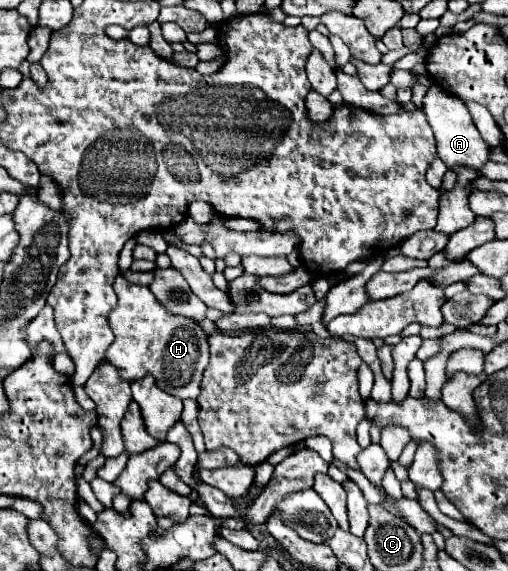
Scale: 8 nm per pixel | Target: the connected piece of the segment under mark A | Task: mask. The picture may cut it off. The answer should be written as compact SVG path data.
M432 83L426 97L424 97L424 113L428 117L428 123L430 123L432 131L434 131L438 157L448 167L472 167L474 171L480 173L480 169L488 161L488 149L490 147L480 137L480 133L478 133L466 105L460 99L456 99L452 93L444 91L438 83Z

